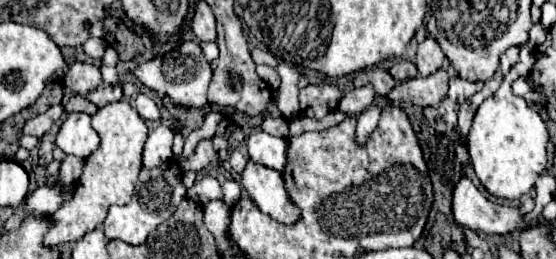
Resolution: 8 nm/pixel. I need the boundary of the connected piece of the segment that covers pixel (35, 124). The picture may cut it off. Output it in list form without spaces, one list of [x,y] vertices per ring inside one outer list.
[[[58,104],[58,106],[52,106],[52,108],[48,108],[44,114],[38,114],[36,118],[28,120],[28,122],[24,124],[22,132],[40,138],[40,136],[42,136],[44,132],[48,132],[50,126],[52,126],[60,116],[62,116],[62,112],[64,112],[64,108],[62,108],[60,104]]]

